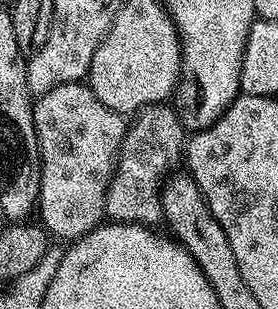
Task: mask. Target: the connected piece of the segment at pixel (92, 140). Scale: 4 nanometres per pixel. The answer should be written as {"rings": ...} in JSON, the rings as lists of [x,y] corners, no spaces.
{"rings":[[[84,82],[64,83],[36,96],[33,124],[41,150],[40,226],[57,241],[81,239],[106,218],[105,190],[125,136],[126,116],[107,109]]]}

